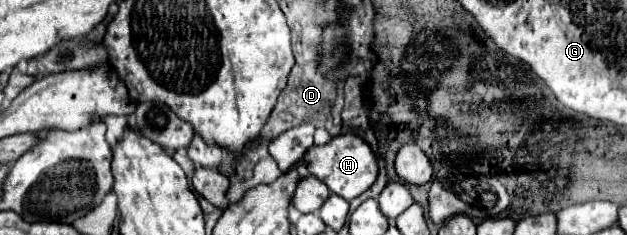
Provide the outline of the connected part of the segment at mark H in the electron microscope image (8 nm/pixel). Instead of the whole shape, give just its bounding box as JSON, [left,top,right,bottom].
[303,133,379,201]

